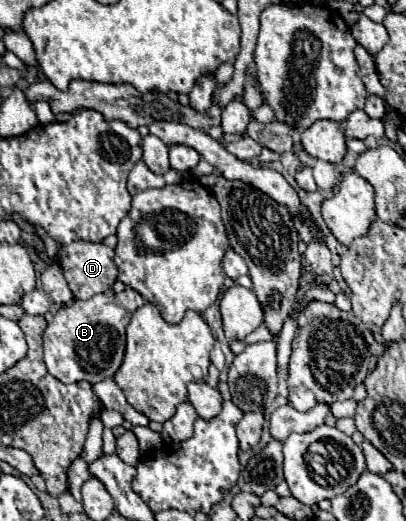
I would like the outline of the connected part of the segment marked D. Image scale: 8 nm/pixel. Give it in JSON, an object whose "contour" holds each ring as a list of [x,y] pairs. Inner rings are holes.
{"contour":[[[73,241],[69,245],[59,245],[57,261],[63,269],[63,275],[69,283],[69,289],[75,299],[91,299],[97,293],[105,293],[117,281],[117,265],[115,265],[115,251],[105,243],[91,243],[91,241]]]}

